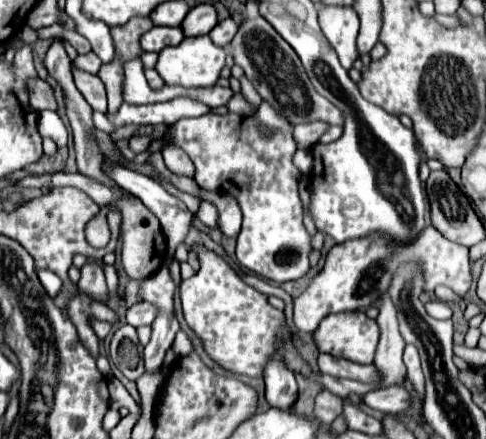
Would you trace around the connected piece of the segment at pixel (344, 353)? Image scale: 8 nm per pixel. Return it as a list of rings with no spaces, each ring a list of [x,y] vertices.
[[[349,311],[349,313],[337,313],[329,315],[321,321],[315,335],[315,345],[319,351],[329,353],[333,357],[343,357],[361,365],[371,365],[375,357],[375,349],[379,343],[379,325],[375,319],[369,319],[363,311]]]

